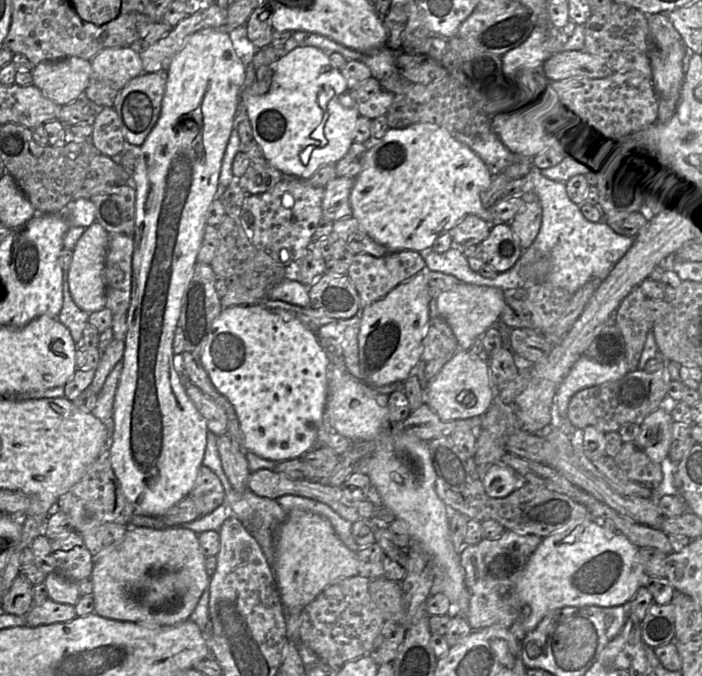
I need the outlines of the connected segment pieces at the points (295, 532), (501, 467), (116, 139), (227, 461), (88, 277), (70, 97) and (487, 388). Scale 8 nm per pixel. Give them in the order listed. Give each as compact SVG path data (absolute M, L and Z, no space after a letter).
M292 511L277 528L274 573L284 612L297 615L329 585L359 575L359 560L357 553L344 545L326 518L311 512Z
M501 463L490 466L482 481L486 494L492 498L504 498L526 483L513 469Z
M104 107L92 124L91 141L97 151L108 157L118 156L128 143L123 135L121 123L112 107Z
M225 434L218 437L218 450L223 471L233 489L243 493L248 489L250 474L246 454Z
M95 221L85 229L73 249L68 270L70 294L76 305L87 313L99 311L106 305L104 267L108 242L109 233Z
M68 57L43 61L32 69L33 81L42 94L64 106L83 97L92 75L91 61Z
M458 349L423 391L426 402L443 421L482 416L494 402L496 389L490 381L489 364L485 359L472 357L467 350Z

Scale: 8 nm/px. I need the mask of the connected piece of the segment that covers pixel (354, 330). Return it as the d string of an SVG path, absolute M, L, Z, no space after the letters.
M361 313L349 319L322 325L317 335L334 339L341 347L348 372L359 380L369 382L359 365L358 333L361 325Z

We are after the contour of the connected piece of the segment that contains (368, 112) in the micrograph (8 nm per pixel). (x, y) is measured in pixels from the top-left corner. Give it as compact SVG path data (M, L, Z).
M374 77L359 83L358 85L350 85L350 88L341 97L341 103L346 106L355 106L360 116L367 117L371 120L386 115L390 106L394 101L394 94L386 90Z

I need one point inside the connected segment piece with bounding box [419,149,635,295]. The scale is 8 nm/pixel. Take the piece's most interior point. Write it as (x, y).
(579, 250)

